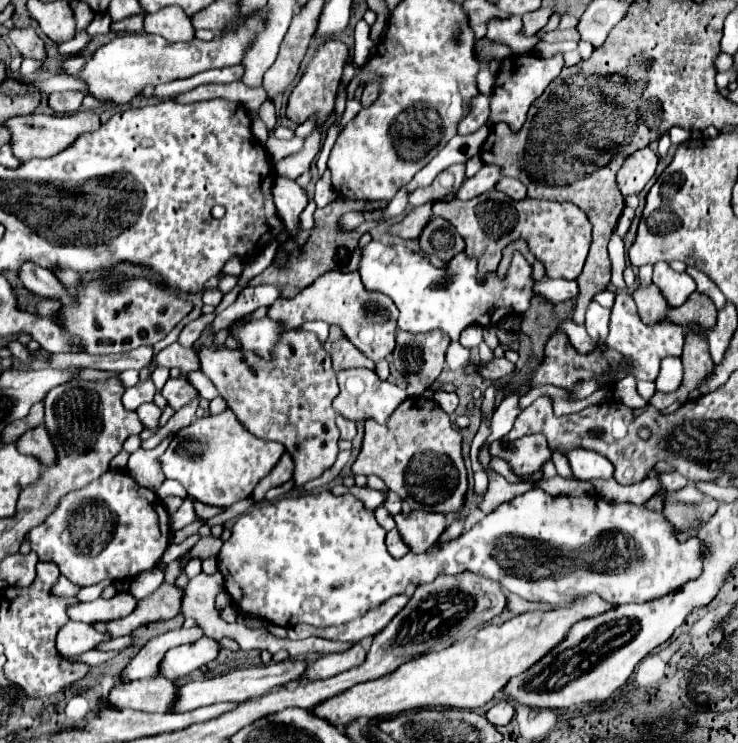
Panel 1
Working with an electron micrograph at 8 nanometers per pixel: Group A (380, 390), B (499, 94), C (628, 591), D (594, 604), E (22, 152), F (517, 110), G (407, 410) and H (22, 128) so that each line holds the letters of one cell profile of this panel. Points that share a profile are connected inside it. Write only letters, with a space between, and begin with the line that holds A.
A
B F
C
D
E H
G

